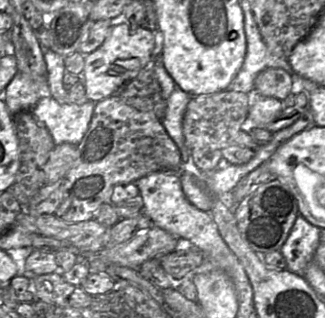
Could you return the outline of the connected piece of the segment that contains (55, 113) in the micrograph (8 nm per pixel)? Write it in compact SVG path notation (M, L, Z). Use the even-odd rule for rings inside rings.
M48 96L42 97L31 111L47 128L55 145L77 145L89 127L95 103L88 100L82 105L76 105L71 102L59 102Z

